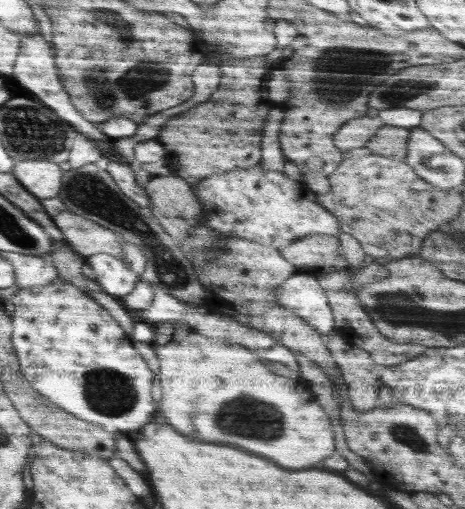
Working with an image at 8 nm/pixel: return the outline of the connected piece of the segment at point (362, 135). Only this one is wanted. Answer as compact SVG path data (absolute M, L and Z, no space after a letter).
M361 116L357 119L345 122L341 129L332 135L333 144L348 155L348 151L355 148L365 148L370 137L384 125L384 121L379 117Z

